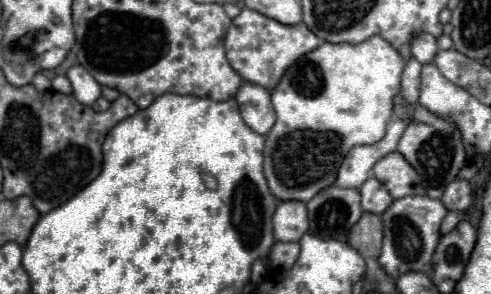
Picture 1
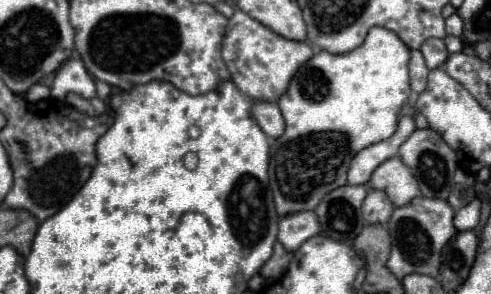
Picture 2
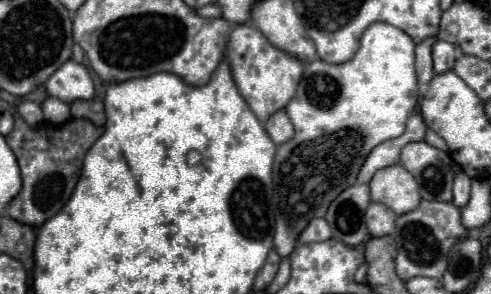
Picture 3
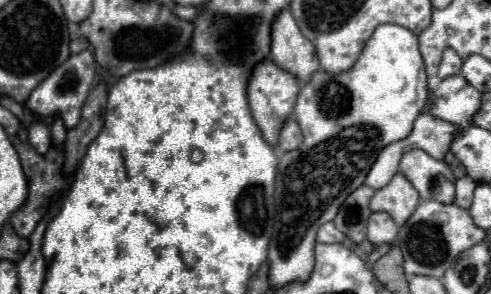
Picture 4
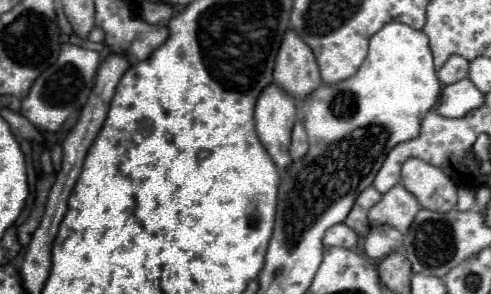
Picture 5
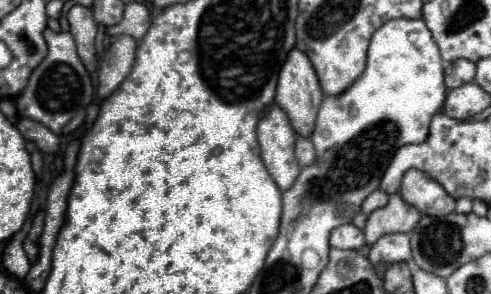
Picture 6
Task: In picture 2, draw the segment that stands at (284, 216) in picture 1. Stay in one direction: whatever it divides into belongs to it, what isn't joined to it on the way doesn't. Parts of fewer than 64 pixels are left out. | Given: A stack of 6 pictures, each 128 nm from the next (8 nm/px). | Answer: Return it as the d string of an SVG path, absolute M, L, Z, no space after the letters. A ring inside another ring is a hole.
M298 212L278 222L278 242L286 248L286 252L294 252L304 244L304 240L320 234L320 222L316 220L316 212Z

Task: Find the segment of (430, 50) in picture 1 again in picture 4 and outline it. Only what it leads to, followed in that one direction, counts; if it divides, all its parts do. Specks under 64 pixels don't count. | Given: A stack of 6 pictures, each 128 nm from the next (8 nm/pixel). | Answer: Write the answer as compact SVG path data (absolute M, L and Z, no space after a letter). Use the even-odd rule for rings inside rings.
M446 48L444 50L444 56L442 56L442 62L440 62L438 76L440 78L456 76L456 74L460 74L460 70L462 70L462 58L452 48Z

